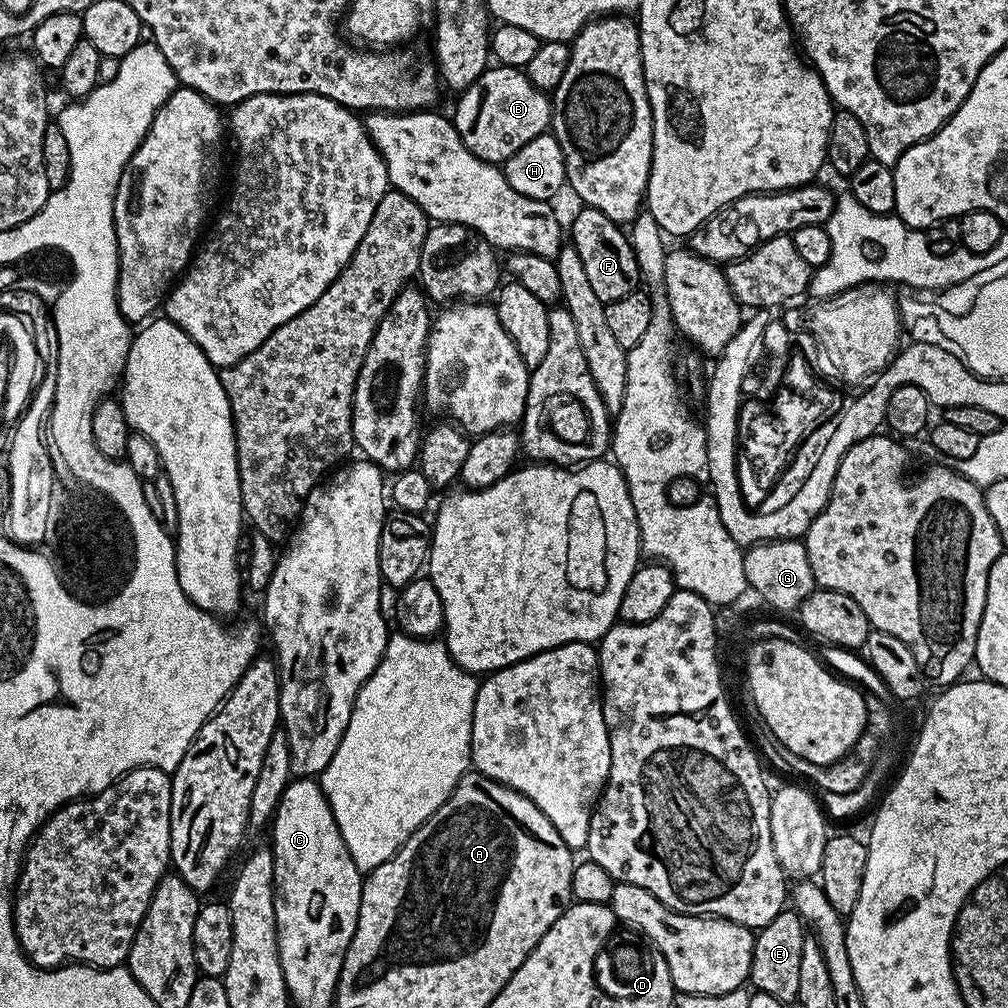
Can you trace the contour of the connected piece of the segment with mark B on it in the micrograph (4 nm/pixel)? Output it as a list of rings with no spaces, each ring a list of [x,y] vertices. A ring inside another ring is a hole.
[[[489,66],[469,88],[459,93],[457,100],[460,101],[456,104],[454,123],[458,134],[464,145],[487,164],[503,165],[504,161],[518,154],[518,150],[522,150],[522,146],[526,146],[530,138],[538,138],[543,132],[549,131],[552,123],[552,102],[549,93],[536,88],[534,82],[530,82],[527,71],[519,67]]]

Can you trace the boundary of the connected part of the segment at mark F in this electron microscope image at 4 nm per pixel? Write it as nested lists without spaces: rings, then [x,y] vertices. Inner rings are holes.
[[[587,206],[581,209],[572,220],[571,245],[578,250],[578,258],[582,258],[582,267],[586,270],[586,278],[590,281],[594,294],[598,294],[598,298],[605,305],[618,302],[618,298],[626,298],[626,294],[637,291],[642,280],[632,243],[628,241],[627,231],[606,218],[602,210]]]

